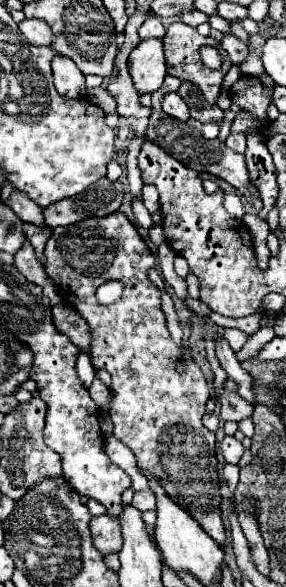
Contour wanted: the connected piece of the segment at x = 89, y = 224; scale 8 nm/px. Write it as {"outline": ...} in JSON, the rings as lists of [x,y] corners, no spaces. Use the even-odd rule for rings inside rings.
{"outline":[[[113,212],[105,218],[87,218],[71,226],[57,226],[47,240],[43,250],[45,256],[45,272],[59,288],[59,294],[71,304],[89,324],[91,330],[91,362],[95,368],[103,368],[111,374],[111,422],[113,436],[127,444],[137,456],[137,464],[143,472],[157,476],[159,484],[165,488],[169,498],[185,508],[199,526],[219,544],[225,544],[225,526],[221,518],[221,480],[217,474],[217,456],[215,444],[217,438],[201,424],[201,416],[205,414],[205,402],[211,398],[211,388],[199,366],[191,360],[187,350],[181,350],[171,340],[171,334],[165,324],[165,316],[161,312],[161,300],[157,286],[147,278],[147,270],[155,266],[155,258],[151,250],[145,246],[143,238],[137,234],[135,226],[127,220],[125,214]],[[107,280],[121,280],[125,284],[123,296],[113,306],[101,306],[95,300],[95,290]],[[177,358],[185,358],[187,370],[179,374],[175,370]]]}

